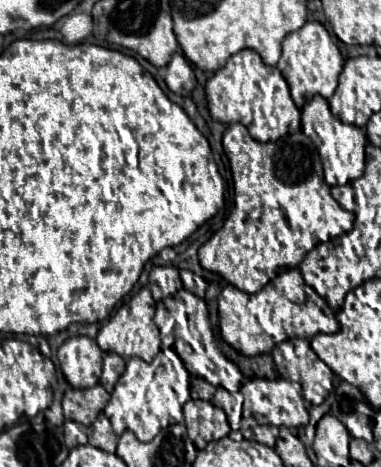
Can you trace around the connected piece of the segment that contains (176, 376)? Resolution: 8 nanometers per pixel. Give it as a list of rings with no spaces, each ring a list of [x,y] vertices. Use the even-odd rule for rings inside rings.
[[[172,348],[161,350],[151,363],[139,357],[127,361],[125,373],[119,377],[105,415],[113,431],[133,431],[139,441],[151,441],[161,429],[184,421],[183,404],[190,399],[190,373]],[[151,407],[151,411],[149,411]],[[161,421],[161,423],[159,423]]]

